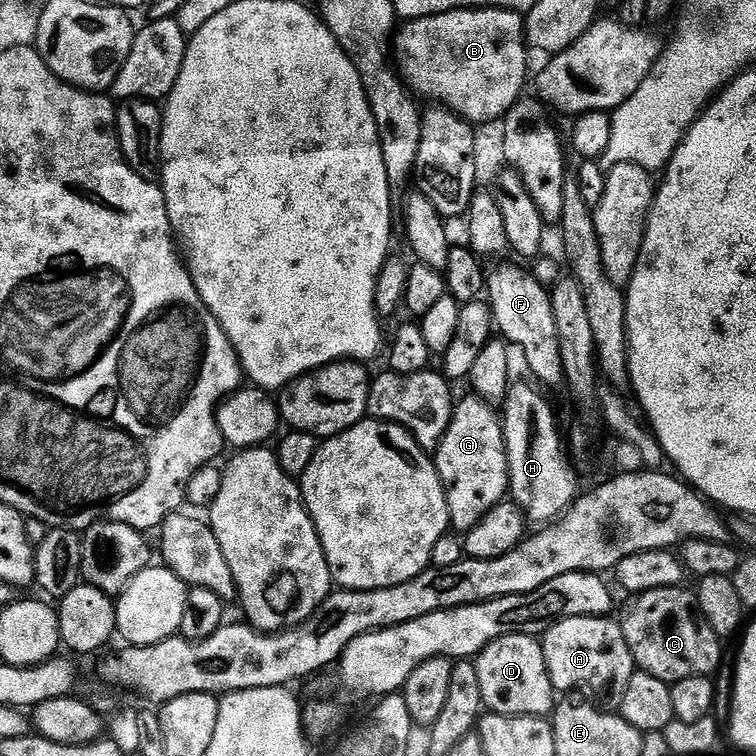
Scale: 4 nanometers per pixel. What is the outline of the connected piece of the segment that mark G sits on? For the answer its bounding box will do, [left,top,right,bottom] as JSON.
[434,394,510,534]

